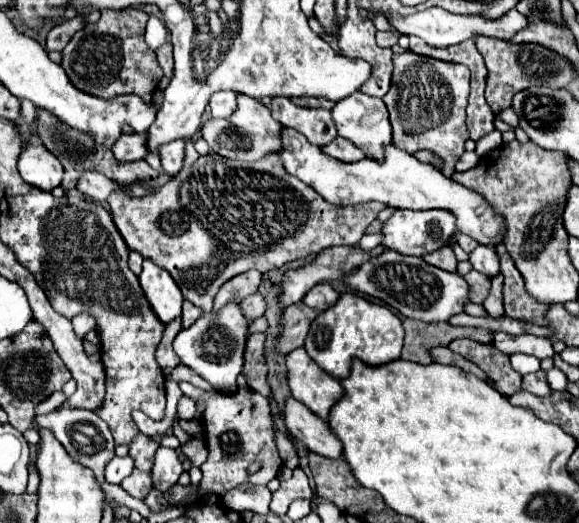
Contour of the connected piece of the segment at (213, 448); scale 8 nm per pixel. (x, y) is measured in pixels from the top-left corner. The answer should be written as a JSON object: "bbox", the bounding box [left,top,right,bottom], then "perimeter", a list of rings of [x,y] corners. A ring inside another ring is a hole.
{"bbox":[179,382,283,495],"perimeter":[[[180,382],[179,387],[185,397],[191,397],[195,403],[205,405],[203,429],[209,457],[203,463],[203,479],[199,483],[201,491],[225,495],[227,491],[243,483],[267,485],[273,477],[277,477],[283,459],[277,451],[269,401],[263,395],[249,391],[249,387],[239,387],[239,391],[233,395],[225,395],[219,391],[201,391],[188,382]],[[251,463],[261,463],[261,469],[257,473],[249,473],[247,467]]]}

